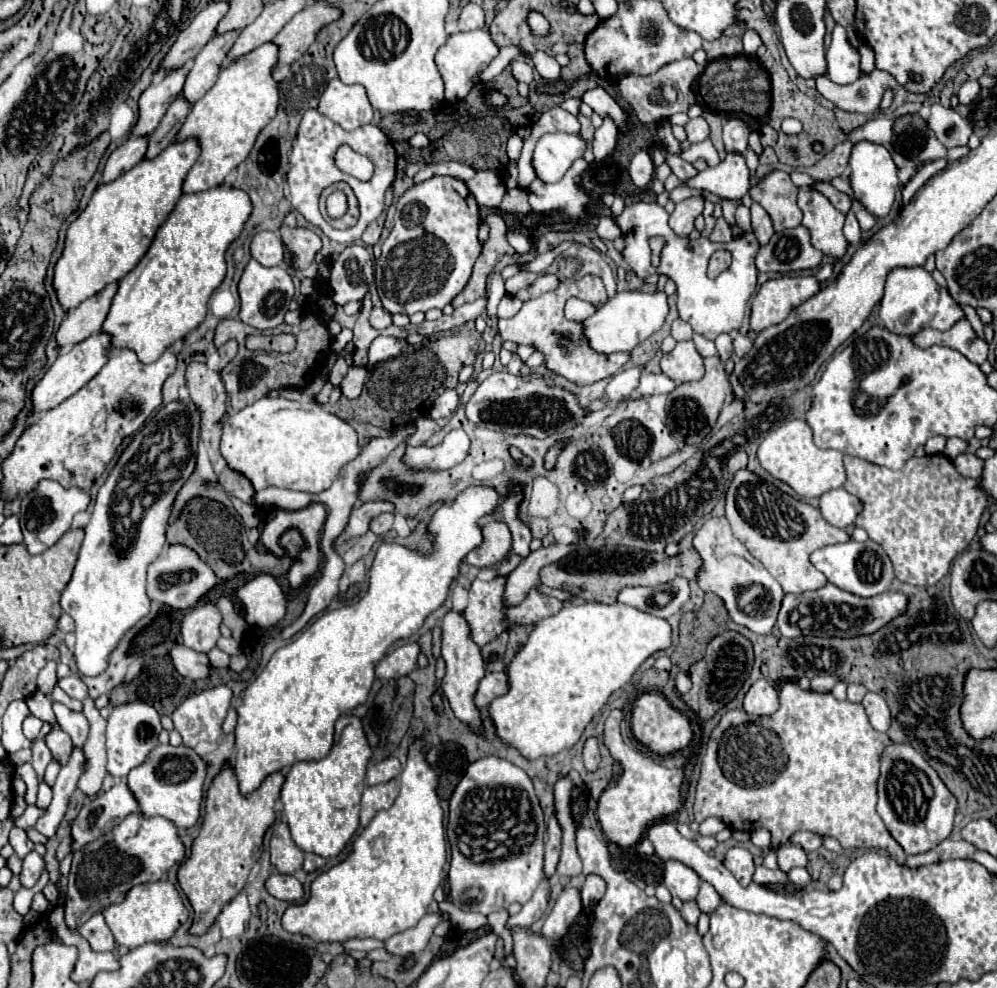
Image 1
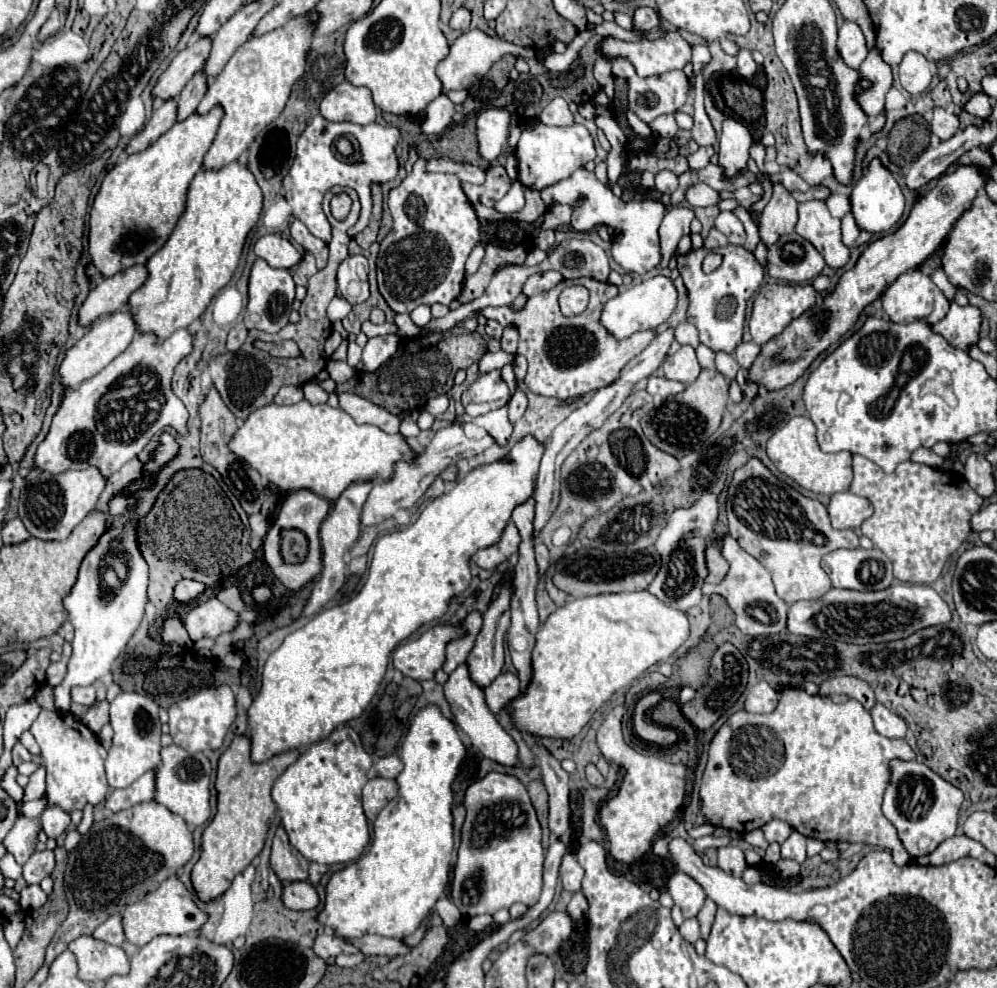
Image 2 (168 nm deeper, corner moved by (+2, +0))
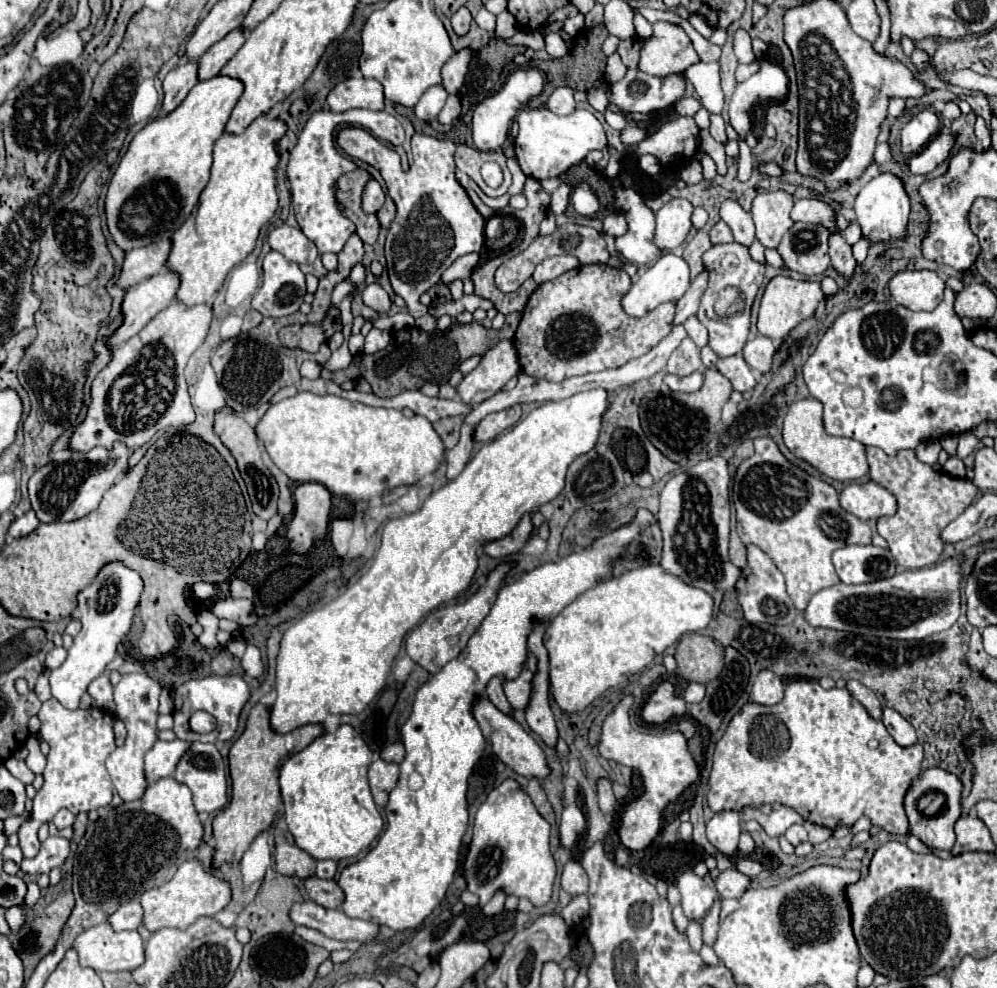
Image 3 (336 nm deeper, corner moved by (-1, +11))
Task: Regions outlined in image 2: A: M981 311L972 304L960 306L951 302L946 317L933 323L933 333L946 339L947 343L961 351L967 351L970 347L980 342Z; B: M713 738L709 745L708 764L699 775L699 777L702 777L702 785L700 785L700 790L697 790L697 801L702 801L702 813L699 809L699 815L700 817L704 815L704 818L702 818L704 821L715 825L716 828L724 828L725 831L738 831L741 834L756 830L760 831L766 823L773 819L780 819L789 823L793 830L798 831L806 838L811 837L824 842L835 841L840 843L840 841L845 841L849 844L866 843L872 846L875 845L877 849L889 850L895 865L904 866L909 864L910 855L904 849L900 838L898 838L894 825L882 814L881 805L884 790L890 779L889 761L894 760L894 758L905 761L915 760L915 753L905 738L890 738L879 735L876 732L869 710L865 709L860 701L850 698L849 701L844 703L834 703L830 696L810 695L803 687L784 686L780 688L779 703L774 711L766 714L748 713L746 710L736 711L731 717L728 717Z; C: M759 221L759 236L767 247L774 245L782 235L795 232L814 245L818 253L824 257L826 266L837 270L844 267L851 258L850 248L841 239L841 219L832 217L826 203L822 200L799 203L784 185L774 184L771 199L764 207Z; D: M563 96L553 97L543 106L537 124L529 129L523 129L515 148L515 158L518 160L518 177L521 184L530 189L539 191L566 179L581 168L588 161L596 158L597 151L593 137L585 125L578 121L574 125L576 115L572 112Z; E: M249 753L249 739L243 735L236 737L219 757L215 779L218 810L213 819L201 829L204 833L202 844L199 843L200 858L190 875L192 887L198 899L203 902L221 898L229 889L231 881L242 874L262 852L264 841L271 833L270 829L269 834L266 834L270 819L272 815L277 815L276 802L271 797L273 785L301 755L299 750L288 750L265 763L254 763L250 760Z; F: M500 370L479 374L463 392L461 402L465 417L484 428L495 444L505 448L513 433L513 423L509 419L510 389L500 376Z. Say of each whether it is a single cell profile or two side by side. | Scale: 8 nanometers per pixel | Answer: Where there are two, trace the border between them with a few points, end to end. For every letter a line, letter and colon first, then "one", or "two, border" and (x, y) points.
A: one
B: one
C: two, border (799, 203), (796, 206), (798, 217), (795, 223), (795, 231)
D: two, border (539, 122), (557, 126), (573, 125)
E: one
F: two, border (507, 405), (489, 410), (472, 419)

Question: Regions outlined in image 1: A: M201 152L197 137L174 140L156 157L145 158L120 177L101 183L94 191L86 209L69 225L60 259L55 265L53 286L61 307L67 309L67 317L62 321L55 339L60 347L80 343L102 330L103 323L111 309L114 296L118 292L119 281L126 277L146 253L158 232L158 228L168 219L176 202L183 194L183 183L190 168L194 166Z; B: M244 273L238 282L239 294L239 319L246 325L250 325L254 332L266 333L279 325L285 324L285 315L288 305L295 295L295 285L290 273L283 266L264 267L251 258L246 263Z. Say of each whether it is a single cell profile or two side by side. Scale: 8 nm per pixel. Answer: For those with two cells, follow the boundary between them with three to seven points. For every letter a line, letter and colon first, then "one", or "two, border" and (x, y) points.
A: two, border (118, 281), (113, 280), (67, 310)
B: one

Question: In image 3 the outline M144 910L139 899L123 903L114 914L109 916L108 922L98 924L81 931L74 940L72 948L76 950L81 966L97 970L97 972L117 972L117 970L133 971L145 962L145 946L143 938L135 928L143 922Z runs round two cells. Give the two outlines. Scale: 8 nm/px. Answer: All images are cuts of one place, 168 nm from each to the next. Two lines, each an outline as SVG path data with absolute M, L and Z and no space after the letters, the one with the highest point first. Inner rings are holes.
M139 899L123 903L114 914L109 916L109 925L115 931L135 930L143 922L144 910Z
M109 921L81 931L74 940L72 948L76 950L81 966L97 970L97 972L133 971L145 962L145 946L139 932L137 930L115 931L109 925Z

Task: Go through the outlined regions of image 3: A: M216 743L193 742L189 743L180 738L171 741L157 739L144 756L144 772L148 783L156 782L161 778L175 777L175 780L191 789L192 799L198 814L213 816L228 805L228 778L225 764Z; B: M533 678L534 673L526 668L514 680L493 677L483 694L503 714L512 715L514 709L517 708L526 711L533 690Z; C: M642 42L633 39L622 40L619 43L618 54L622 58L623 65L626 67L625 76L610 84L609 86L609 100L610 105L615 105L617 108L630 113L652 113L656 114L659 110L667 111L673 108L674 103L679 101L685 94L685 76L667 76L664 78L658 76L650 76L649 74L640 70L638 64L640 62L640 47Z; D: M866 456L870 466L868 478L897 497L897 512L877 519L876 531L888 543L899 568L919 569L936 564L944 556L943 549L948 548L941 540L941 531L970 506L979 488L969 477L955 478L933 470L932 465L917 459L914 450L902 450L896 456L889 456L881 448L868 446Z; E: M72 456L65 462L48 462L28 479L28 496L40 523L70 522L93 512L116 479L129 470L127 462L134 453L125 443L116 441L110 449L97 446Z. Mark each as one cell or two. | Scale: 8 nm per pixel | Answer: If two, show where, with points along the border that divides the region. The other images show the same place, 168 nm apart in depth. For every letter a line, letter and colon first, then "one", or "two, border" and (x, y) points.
A: two, border (190, 743), (176, 763), (174, 776)
B: two, border (504, 680), (502, 682), (504, 696), (514, 708)
C: one
D: one
E: one

